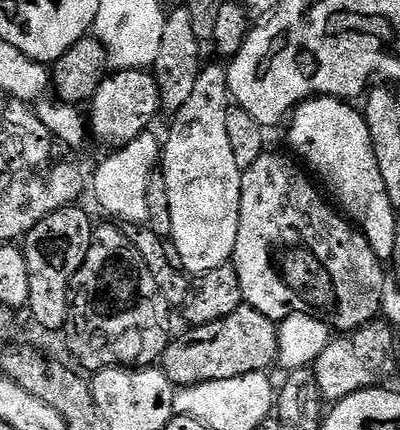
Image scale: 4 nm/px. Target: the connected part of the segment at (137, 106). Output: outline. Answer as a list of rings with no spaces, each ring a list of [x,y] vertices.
[[[120,69],[111,71],[104,76],[102,83],[97,87],[95,94],[89,102],[91,117],[89,113],[89,133],[92,138],[111,145],[107,147],[118,147],[128,145],[137,135],[148,132],[152,128],[155,116],[161,113],[161,98],[158,93],[158,83],[155,81],[154,72],[145,69]]]

